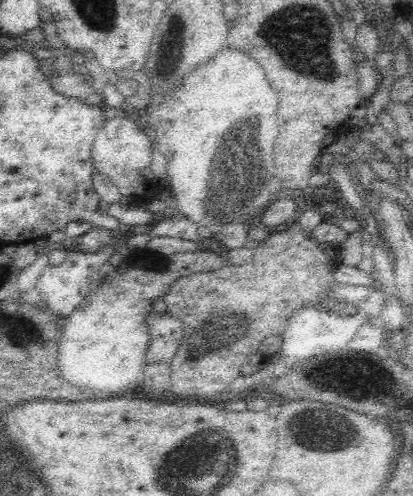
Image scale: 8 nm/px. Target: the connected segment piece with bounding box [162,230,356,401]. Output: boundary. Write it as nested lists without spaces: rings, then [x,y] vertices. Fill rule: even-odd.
[[[271,230],[267,239],[261,241],[253,253],[253,259],[247,264],[240,264],[240,267],[227,265],[214,271],[182,276],[164,292],[162,299],[167,306],[166,311],[183,322],[182,344],[178,347],[170,364],[169,392],[174,398],[203,401],[223,392],[224,388],[236,378],[228,372],[230,370],[234,372],[236,370],[234,366],[238,366],[238,362],[242,364],[248,355],[257,353],[258,345],[266,336],[284,332],[288,316],[302,306],[315,304],[324,310],[344,316],[350,316],[356,312],[354,305],[326,299],[324,295],[326,288],[337,284],[333,278],[336,264],[318,248],[314,240],[308,239],[308,236],[304,236],[303,233]]]

